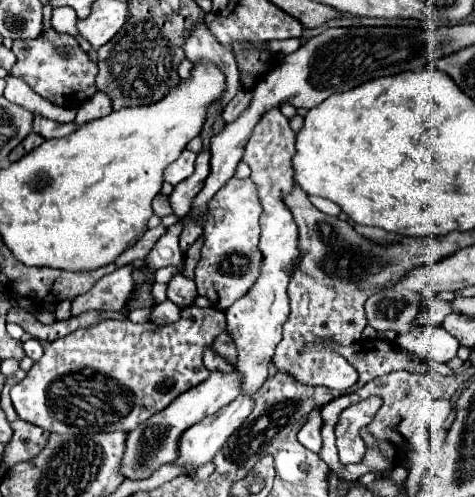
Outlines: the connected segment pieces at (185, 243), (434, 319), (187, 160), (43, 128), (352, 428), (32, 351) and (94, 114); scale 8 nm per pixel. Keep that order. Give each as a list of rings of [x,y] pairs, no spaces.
[[[183,218],[183,224],[185,224],[185,228],[183,228],[183,234],[179,238],[179,244],[181,244],[181,250],[187,252],[189,246],[203,234],[203,228],[197,226],[197,224],[193,224],[193,222],[189,222],[187,218]]]
[[[437,296],[425,298],[425,300],[423,300],[423,306],[427,306],[427,308],[431,310],[431,314],[427,316],[423,310],[419,310],[419,314],[417,314],[417,324],[433,324],[433,326],[441,326],[443,318],[451,312],[449,302],[439,300]]]
[[[183,150],[181,156],[163,170],[163,180],[173,184],[173,186],[179,184],[189,174],[193,174],[193,162],[195,162],[195,154],[189,152],[189,150]]]
[[[35,116],[35,122],[33,122],[33,132],[41,134],[43,138],[51,140],[51,138],[63,138],[71,132],[75,132],[79,126],[75,122],[69,122],[69,124],[61,124],[61,122],[55,122],[55,120],[49,120],[45,116]]]
[[[369,396],[357,404],[351,404],[339,414],[339,420],[335,424],[335,436],[337,436],[337,450],[341,464],[353,464],[363,460],[365,444],[359,436],[359,428],[363,424],[369,424],[379,408],[381,408],[381,398]]]
[[[35,338],[25,340],[25,342],[23,342],[23,348],[25,348],[27,356],[29,356],[29,358],[33,358],[35,362],[37,362],[37,360],[39,360],[39,356],[43,354],[43,346],[41,346],[41,342],[39,342],[39,340],[35,340]]]
[[[95,92],[91,98],[87,98],[79,106],[75,122],[81,126],[81,124],[87,124],[91,120],[97,120],[97,118],[103,118],[103,116],[111,114],[111,110],[113,110],[111,108],[111,98],[105,92]]]

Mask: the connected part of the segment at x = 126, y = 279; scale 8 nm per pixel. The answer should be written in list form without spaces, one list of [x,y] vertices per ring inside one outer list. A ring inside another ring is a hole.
[[[133,264],[117,268],[103,276],[89,292],[73,298],[71,314],[77,316],[87,310],[123,310],[125,300],[133,290]]]

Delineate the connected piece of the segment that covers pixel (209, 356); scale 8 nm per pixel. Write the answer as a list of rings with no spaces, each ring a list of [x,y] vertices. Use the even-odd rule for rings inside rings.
[[[207,346],[207,348],[205,348],[203,360],[205,360],[205,366],[207,366],[209,370],[229,370],[229,368],[231,368],[231,364],[229,364],[223,356],[219,356],[213,346]]]

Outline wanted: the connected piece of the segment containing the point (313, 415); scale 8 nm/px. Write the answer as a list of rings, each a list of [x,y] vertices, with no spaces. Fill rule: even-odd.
[[[315,406],[309,414],[307,414],[307,422],[301,426],[301,430],[297,432],[297,440],[313,450],[313,452],[319,452],[321,450],[321,426],[323,426],[323,420],[321,420],[321,414],[319,414],[319,408]]]

